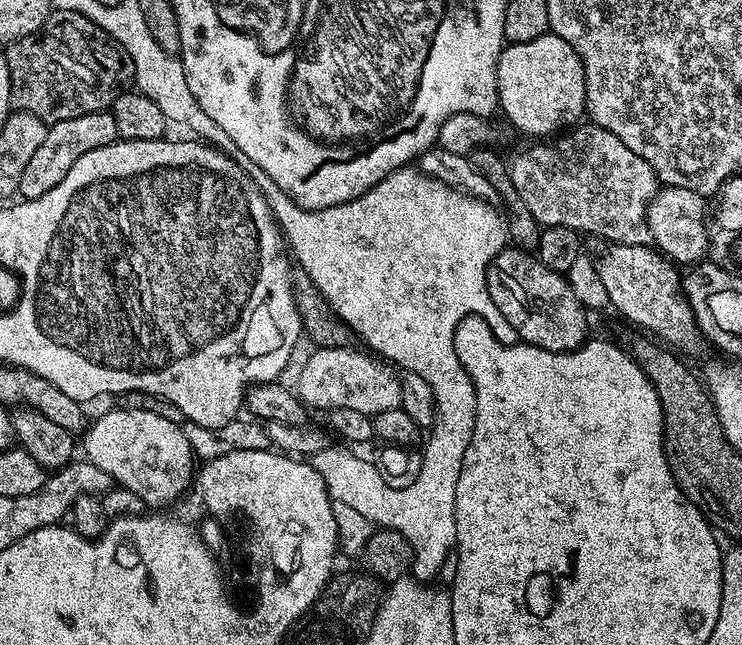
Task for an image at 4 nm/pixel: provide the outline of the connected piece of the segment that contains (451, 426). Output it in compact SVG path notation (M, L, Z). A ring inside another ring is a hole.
M405 166L390 173L382 178L382 182L366 190L366 194L338 206L304 208L275 186L265 187L263 194L269 203L277 206L277 223L290 245L291 253L298 264L300 259L303 273L314 281L328 301L329 308L355 335L357 332L370 344L375 353L407 372L426 378L426 382L430 382L436 391L438 419L431 433L432 441L428 449L422 452L422 474L418 474L410 486L390 486L373 461L371 464L363 460L356 453L359 451L348 446L318 450L318 454L310 458L312 468L318 470L322 482L326 482L329 496L337 505L345 504L350 511L357 512L364 520L373 520L380 528L393 528L395 532L402 533L412 542L415 575L424 582L435 581L440 567L456 548L458 478L472 445L478 414L476 383L458 358L454 336L456 327L467 316L497 311L496 303L488 293L488 270L492 259L510 244L505 213L488 204L492 202L487 199L428 176L416 166Z

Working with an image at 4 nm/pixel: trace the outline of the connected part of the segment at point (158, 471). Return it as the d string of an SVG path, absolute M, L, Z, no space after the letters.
M116 408L87 425L82 436L87 463L106 470L121 488L134 490L145 505L172 504L194 484L198 460L183 427L148 408Z

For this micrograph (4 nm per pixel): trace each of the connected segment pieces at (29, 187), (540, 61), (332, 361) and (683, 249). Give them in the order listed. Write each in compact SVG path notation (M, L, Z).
M105 110L94 114L82 114L82 118L66 118L62 122L51 125L46 139L38 151L30 157L30 163L22 174L19 195L25 200L42 198L49 190L54 190L62 178L66 178L70 166L82 158L82 154L90 154L90 150L98 150L102 146L115 144L118 139L118 122L114 122L111 111Z
M555 34L539 36L534 42L508 44L498 62L498 90L499 111L508 115L514 127L536 136L532 138L552 138L563 133L585 115L588 102L584 64L570 42Z
M352 346L317 347L315 351L300 368L300 388L298 387L298 395L309 409L345 408L358 410L364 416L374 418L382 410L401 407L404 385L397 369L391 363L372 354L367 356L364 352L355 352Z
M661 187L648 207L648 225L655 247L677 265L695 266L710 252L709 201L694 190Z

